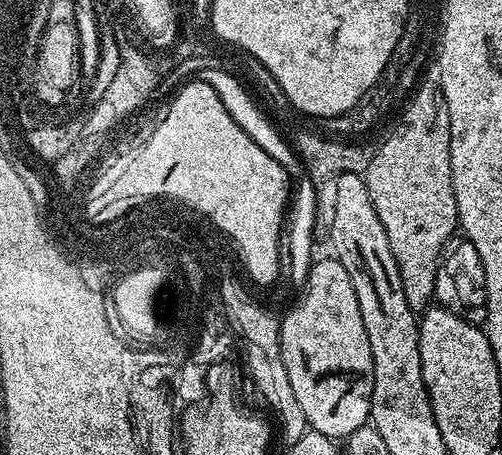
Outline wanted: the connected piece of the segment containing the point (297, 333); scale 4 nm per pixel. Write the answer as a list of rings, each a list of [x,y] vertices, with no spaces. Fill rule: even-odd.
[[[332,255],[321,261],[313,260],[302,289],[304,298],[288,314],[283,314],[280,323],[282,363],[286,363],[290,388],[302,406],[309,430],[333,439],[347,439],[358,427],[369,424],[374,391],[374,359],[370,355],[370,339],[362,323],[362,311],[358,308],[358,295],[354,295],[354,283],[346,267]]]

